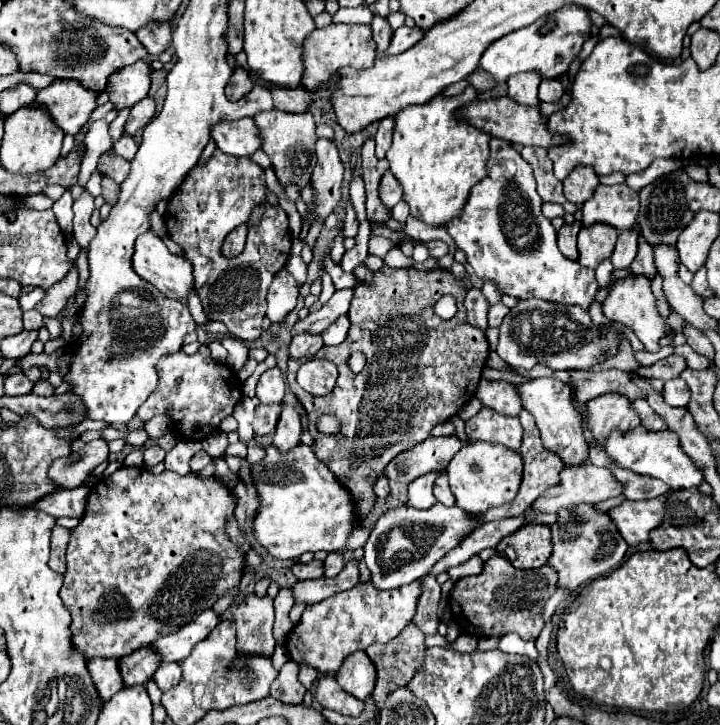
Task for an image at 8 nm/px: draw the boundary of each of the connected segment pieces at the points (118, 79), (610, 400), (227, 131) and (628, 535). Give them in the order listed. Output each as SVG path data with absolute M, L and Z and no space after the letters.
M136 61L108 79L108 95L116 111L130 109L134 103L144 99L150 89L150 67L144 61Z
M608 393L586 403L586 423L588 429L596 433L596 447L604 449L604 441L614 429L632 431L640 425L640 419L624 395Z
M250 117L238 119L238 121L214 123L210 129L210 137L216 141L222 153L228 153L234 157L248 157L256 149L260 149L256 125Z
M666 495L648 501L622 501L608 511L608 517L618 527L624 541L632 547L646 543L648 533L664 521Z

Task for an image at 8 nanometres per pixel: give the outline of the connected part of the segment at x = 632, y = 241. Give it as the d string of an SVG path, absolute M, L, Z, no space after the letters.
M622 231L610 257L614 269L628 269L638 251L638 231Z

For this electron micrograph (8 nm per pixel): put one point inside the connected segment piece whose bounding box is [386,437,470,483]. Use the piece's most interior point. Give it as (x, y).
(433, 455)

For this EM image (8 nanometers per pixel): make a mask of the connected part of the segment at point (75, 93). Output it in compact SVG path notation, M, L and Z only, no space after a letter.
M54 79L52 85L38 91L36 101L46 105L56 125L70 135L88 121L90 113L96 109L96 93L84 89L74 79Z

